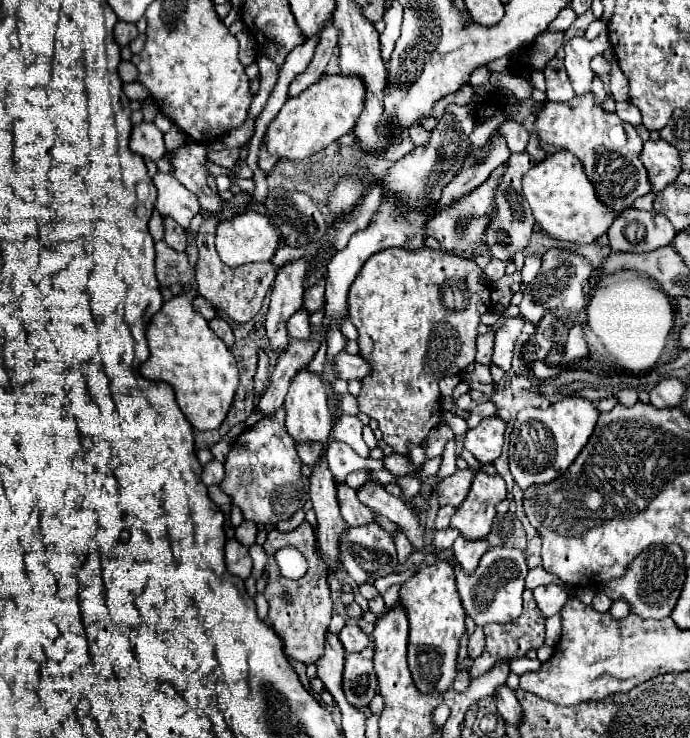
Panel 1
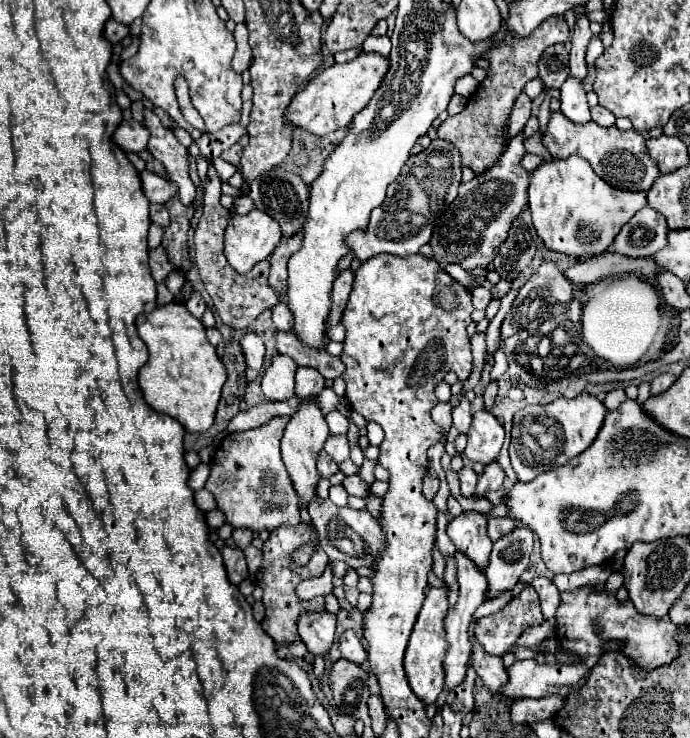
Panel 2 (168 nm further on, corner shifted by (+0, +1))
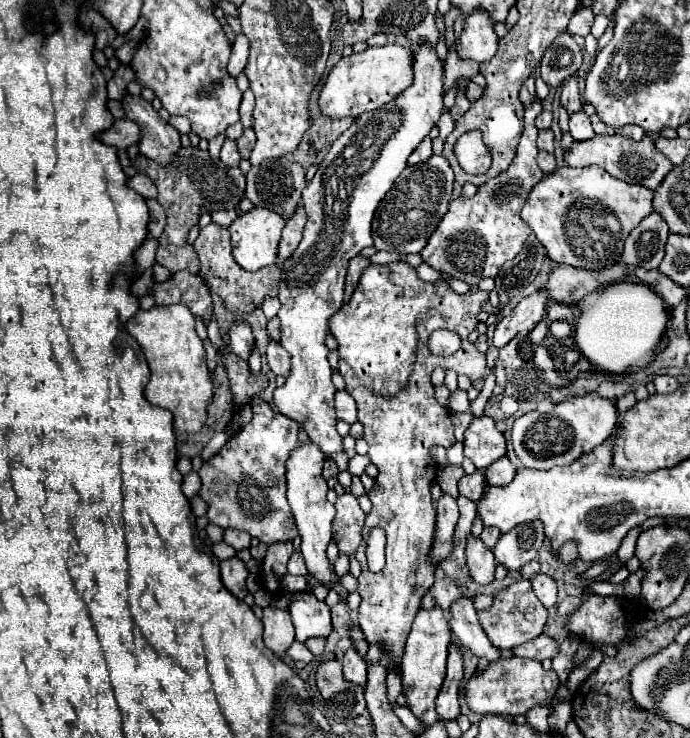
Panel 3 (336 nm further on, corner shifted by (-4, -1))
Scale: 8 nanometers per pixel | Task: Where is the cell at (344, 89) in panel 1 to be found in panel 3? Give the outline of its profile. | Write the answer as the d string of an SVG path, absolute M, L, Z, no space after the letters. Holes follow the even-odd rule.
M399 44L369 46L365 52L341 58L327 76L327 82L319 94L319 108L325 116L333 118L357 118L363 112L371 112L395 100L405 88L413 84L413 50Z

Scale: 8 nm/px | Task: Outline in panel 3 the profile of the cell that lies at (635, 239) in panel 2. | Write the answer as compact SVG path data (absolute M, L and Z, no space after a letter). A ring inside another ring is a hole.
M653 212L649 214L627 238L623 250L623 262L629 266L641 266L645 270L653 270L661 264L665 256L665 242L669 236L669 228L665 220Z

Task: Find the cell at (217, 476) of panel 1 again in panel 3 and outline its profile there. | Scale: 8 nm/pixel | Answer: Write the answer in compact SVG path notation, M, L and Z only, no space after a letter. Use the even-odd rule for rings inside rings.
M189 472L189 474L183 478L183 486L181 486L183 494L185 494L187 498L193 498L193 496L199 492L199 488L201 488L201 478L199 478L199 474L197 474L197 472Z

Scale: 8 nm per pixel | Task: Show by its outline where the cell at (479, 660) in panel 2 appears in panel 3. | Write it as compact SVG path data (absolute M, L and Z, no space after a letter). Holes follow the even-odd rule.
M459 596L451 608L451 630L453 634L469 648L473 650L477 656L485 656L489 662L497 660L501 654L499 650L489 642L487 634L483 632L481 624L479 624L479 618L477 618L477 612L473 608L473 600L471 598L465 598L465 596Z

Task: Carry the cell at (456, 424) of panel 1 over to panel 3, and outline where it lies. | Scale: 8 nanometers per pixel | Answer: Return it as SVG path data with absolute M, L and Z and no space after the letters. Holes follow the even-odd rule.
M457 442L457 444L453 444L449 450L447 450L447 460L443 462L443 464L439 464L439 472L443 470L443 468L447 468L447 466L459 466L461 462L463 462L463 446L461 446L461 442Z

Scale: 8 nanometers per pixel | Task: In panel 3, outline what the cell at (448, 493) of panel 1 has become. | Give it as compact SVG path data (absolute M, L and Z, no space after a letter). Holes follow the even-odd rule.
M475 470L475 472L469 474L469 476L465 474L465 476L459 480L459 494L467 496L467 498L473 500L473 502L477 502L477 500L481 498L483 490L485 490L485 476L483 476L479 470Z

